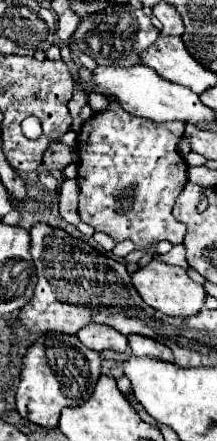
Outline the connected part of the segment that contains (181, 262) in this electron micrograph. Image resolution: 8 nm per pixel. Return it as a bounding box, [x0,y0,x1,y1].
[153,243,189,268]

